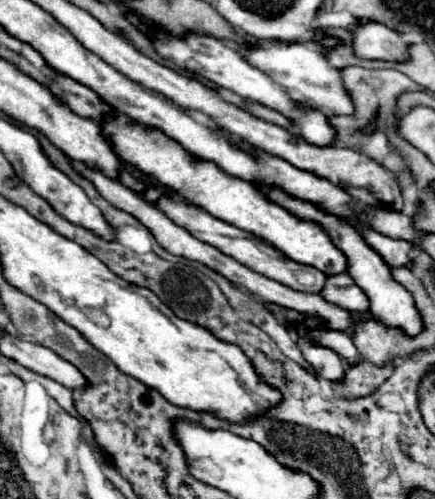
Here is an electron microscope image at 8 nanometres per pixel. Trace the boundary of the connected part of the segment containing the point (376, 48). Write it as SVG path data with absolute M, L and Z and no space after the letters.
M366 21L352 31L352 49L360 59L384 59L384 61L406 61L408 43L400 35L382 23Z

